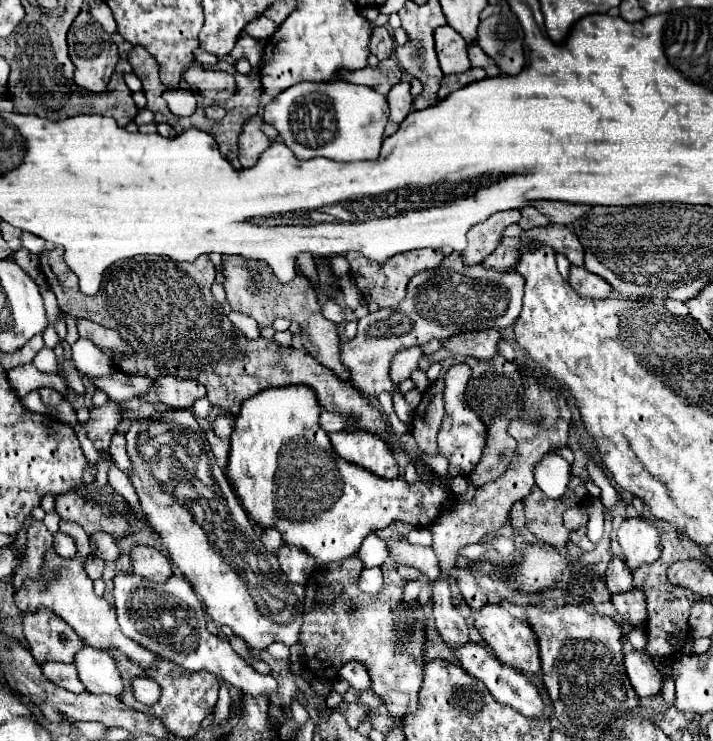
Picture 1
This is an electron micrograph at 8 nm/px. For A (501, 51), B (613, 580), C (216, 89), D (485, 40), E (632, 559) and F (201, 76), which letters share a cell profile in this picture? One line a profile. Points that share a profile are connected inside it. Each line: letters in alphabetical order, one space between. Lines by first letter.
A D
B
C F
E

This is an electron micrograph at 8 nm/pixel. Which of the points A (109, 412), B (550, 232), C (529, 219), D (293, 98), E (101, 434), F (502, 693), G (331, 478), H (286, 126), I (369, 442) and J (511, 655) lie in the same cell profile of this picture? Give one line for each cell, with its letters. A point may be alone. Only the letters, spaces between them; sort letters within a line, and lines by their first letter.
A E
B
C
D H
F
G
I
J

